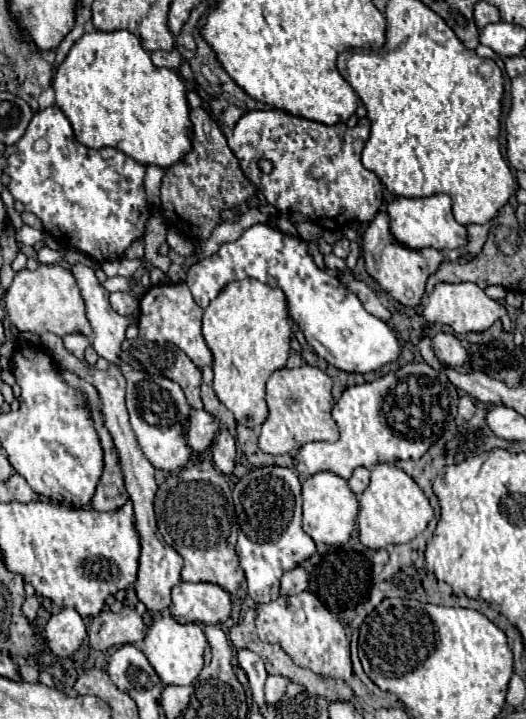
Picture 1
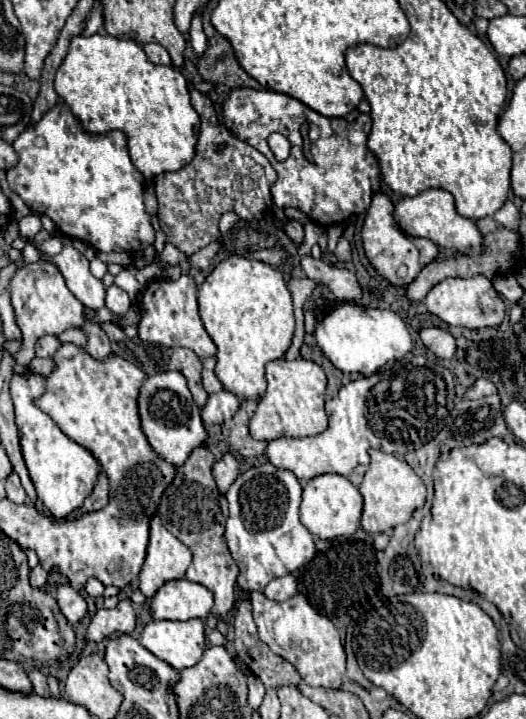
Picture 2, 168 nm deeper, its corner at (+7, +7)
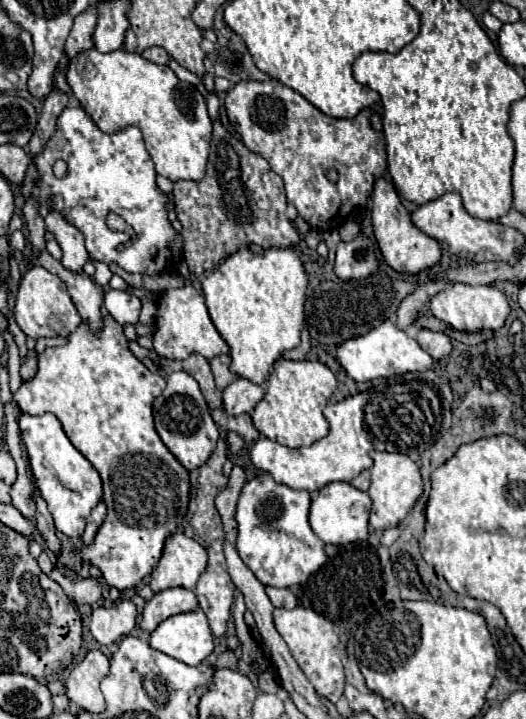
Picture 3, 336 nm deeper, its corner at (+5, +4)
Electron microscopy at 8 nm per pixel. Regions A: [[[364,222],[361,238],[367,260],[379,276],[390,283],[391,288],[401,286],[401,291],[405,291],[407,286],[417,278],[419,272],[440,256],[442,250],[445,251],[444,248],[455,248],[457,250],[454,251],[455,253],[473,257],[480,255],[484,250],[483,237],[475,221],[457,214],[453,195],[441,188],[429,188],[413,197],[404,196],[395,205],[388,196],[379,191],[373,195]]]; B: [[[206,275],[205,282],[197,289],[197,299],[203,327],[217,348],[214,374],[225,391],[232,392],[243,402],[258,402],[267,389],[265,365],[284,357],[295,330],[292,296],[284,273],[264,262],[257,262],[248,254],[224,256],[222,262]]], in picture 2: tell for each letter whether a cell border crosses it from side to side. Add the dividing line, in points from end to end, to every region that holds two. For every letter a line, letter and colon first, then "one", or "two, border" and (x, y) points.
A: two, border (394, 205), (392, 218), (405, 233), (416, 237), (427, 237), (441, 250)
B: one

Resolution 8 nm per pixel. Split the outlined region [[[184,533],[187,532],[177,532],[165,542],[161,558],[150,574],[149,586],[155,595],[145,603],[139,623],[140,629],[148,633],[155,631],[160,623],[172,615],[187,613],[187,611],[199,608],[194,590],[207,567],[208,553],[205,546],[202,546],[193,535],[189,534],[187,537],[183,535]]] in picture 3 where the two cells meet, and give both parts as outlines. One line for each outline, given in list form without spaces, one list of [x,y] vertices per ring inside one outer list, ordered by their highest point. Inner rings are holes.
[[[180,531],[165,542],[159,562],[150,574],[149,586],[158,593],[172,587],[183,587],[194,591],[197,581],[205,572],[208,553],[193,535]]]
[[[183,587],[164,589],[155,593],[152,599],[145,603],[139,627],[143,631],[151,633],[168,617],[198,608],[199,603],[194,591]]]

